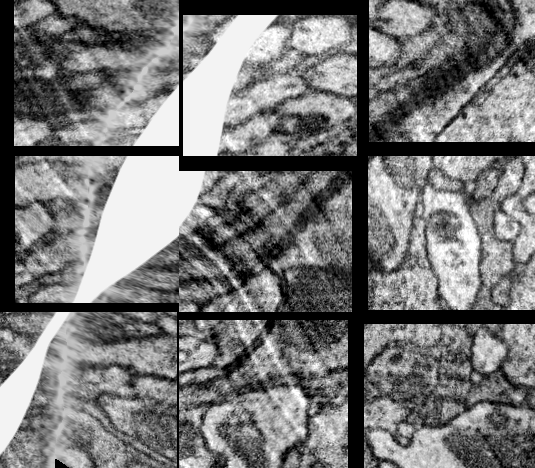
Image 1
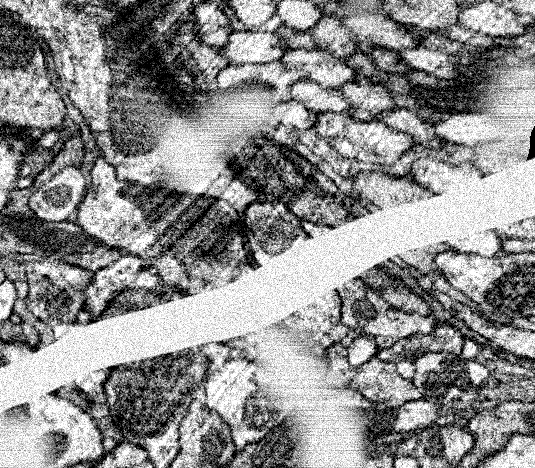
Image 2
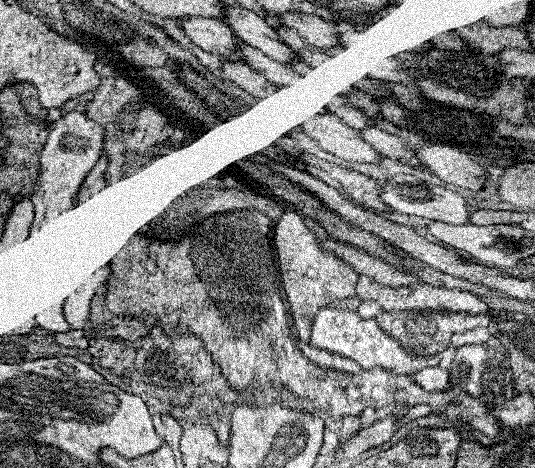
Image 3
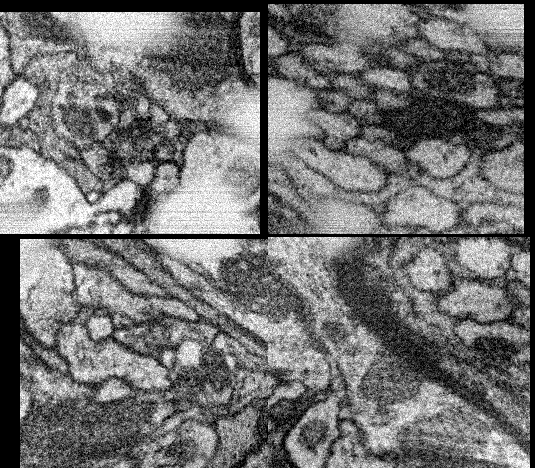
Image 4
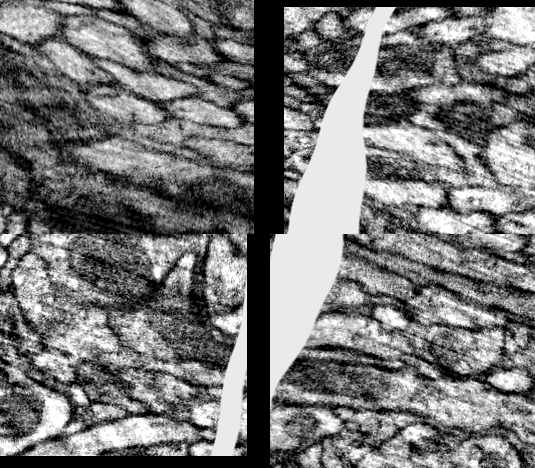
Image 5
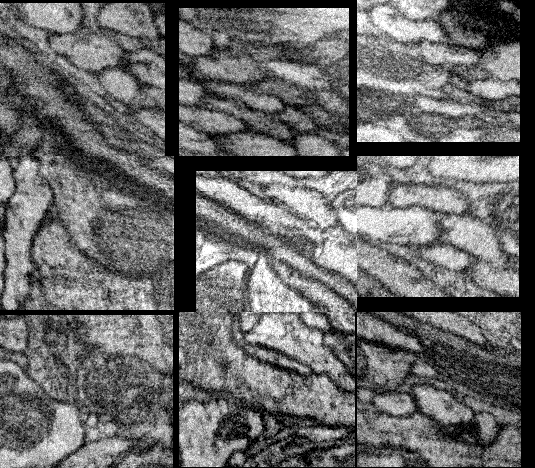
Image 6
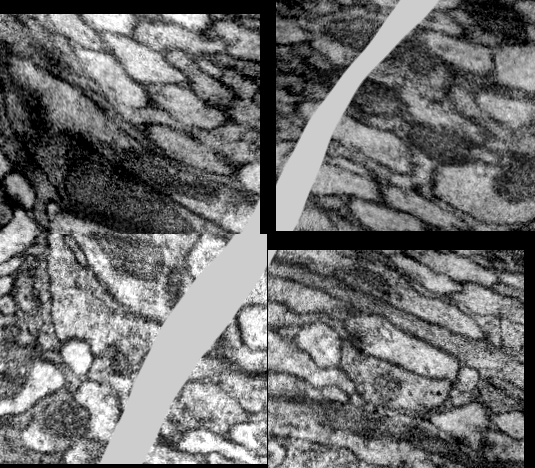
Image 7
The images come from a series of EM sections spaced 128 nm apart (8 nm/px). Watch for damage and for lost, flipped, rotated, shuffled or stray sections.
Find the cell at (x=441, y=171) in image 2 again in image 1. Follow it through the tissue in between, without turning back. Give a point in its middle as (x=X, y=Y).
(x=34, y=182)

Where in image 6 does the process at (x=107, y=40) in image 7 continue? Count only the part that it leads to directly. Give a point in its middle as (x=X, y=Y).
(x=203, y=120)

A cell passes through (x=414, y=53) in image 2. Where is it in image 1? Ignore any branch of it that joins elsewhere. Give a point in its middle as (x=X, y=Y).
(x=100, y=57)

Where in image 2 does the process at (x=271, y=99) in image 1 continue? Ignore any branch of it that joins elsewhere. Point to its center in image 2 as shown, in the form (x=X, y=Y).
(x=314, y=65)

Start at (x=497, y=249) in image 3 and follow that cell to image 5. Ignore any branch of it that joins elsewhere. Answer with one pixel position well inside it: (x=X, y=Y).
(x=473, y=226)

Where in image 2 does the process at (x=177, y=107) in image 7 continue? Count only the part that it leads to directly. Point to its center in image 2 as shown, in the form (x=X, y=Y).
(x=369, y=141)

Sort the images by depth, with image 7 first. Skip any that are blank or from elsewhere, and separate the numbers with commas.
7, 5, 6, 3, 1, 4, 2

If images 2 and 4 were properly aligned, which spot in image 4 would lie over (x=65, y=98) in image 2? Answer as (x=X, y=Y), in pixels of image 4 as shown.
(x=332, y=352)

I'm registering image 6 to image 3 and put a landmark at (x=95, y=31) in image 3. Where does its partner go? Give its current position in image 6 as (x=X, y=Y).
(x=49, y=80)

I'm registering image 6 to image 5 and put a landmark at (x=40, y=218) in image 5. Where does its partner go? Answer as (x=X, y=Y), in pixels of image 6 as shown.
(x=41, y=182)

